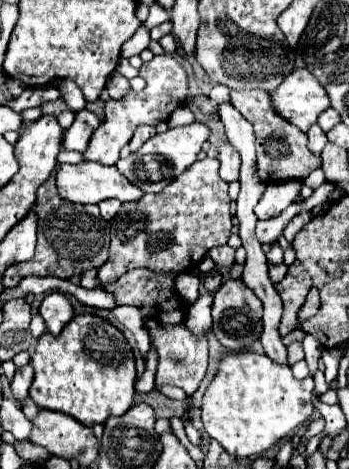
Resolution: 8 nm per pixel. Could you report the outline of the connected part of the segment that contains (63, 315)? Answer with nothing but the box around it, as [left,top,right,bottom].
[39,291,73,335]

